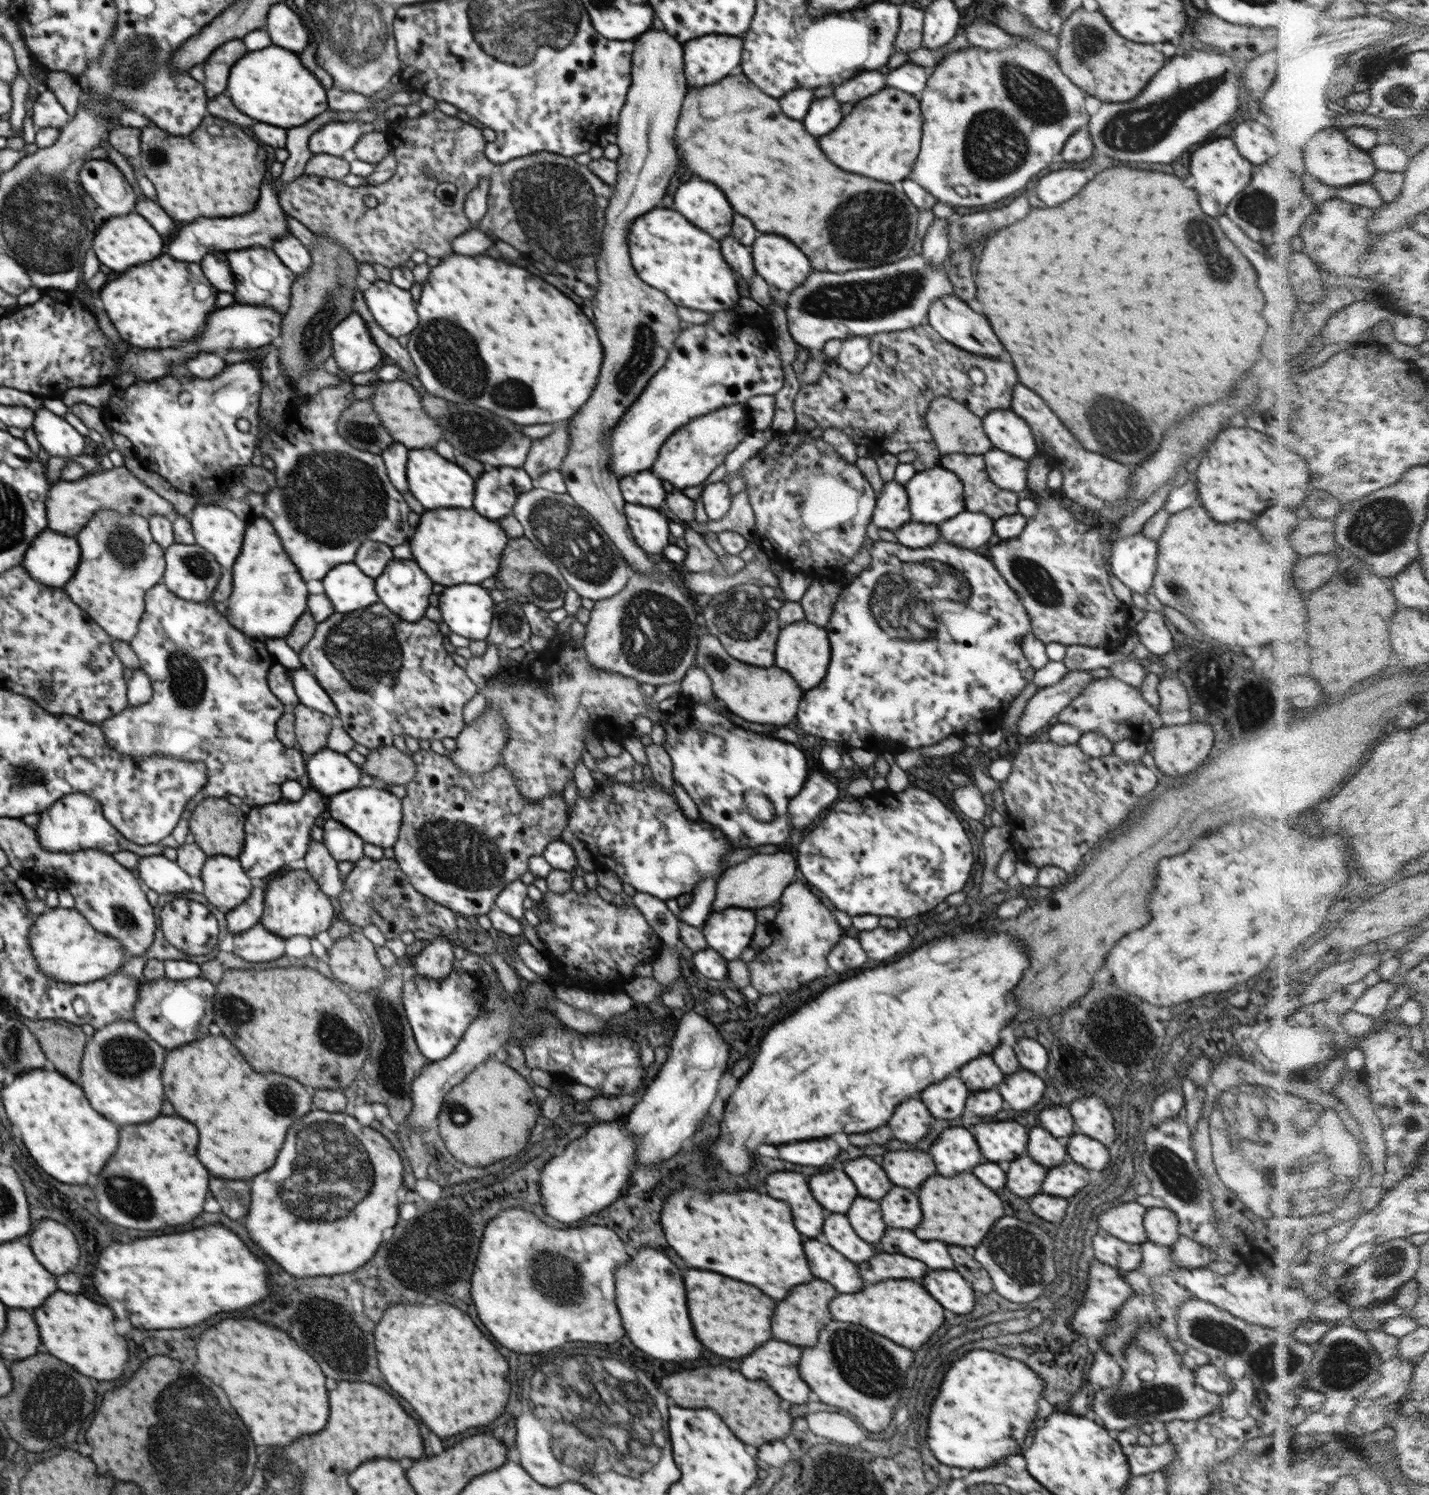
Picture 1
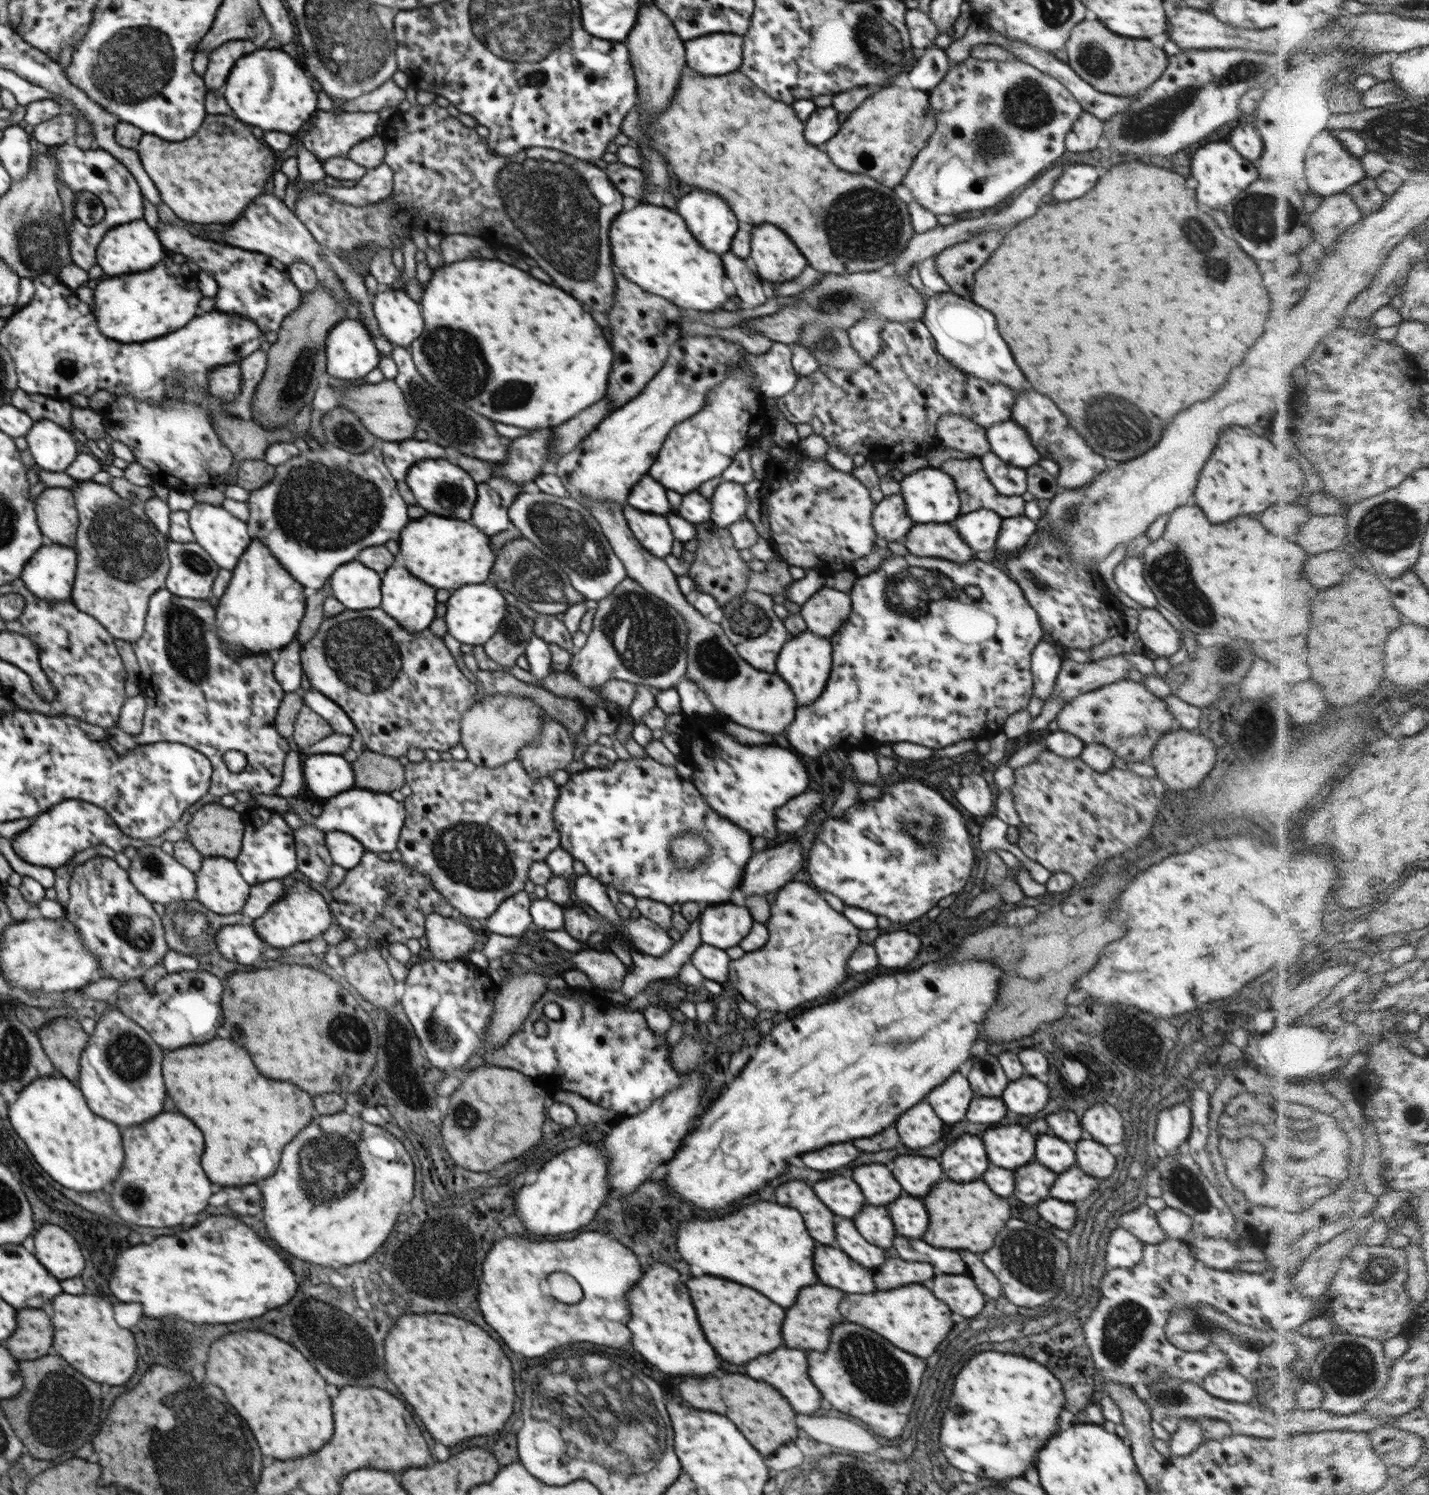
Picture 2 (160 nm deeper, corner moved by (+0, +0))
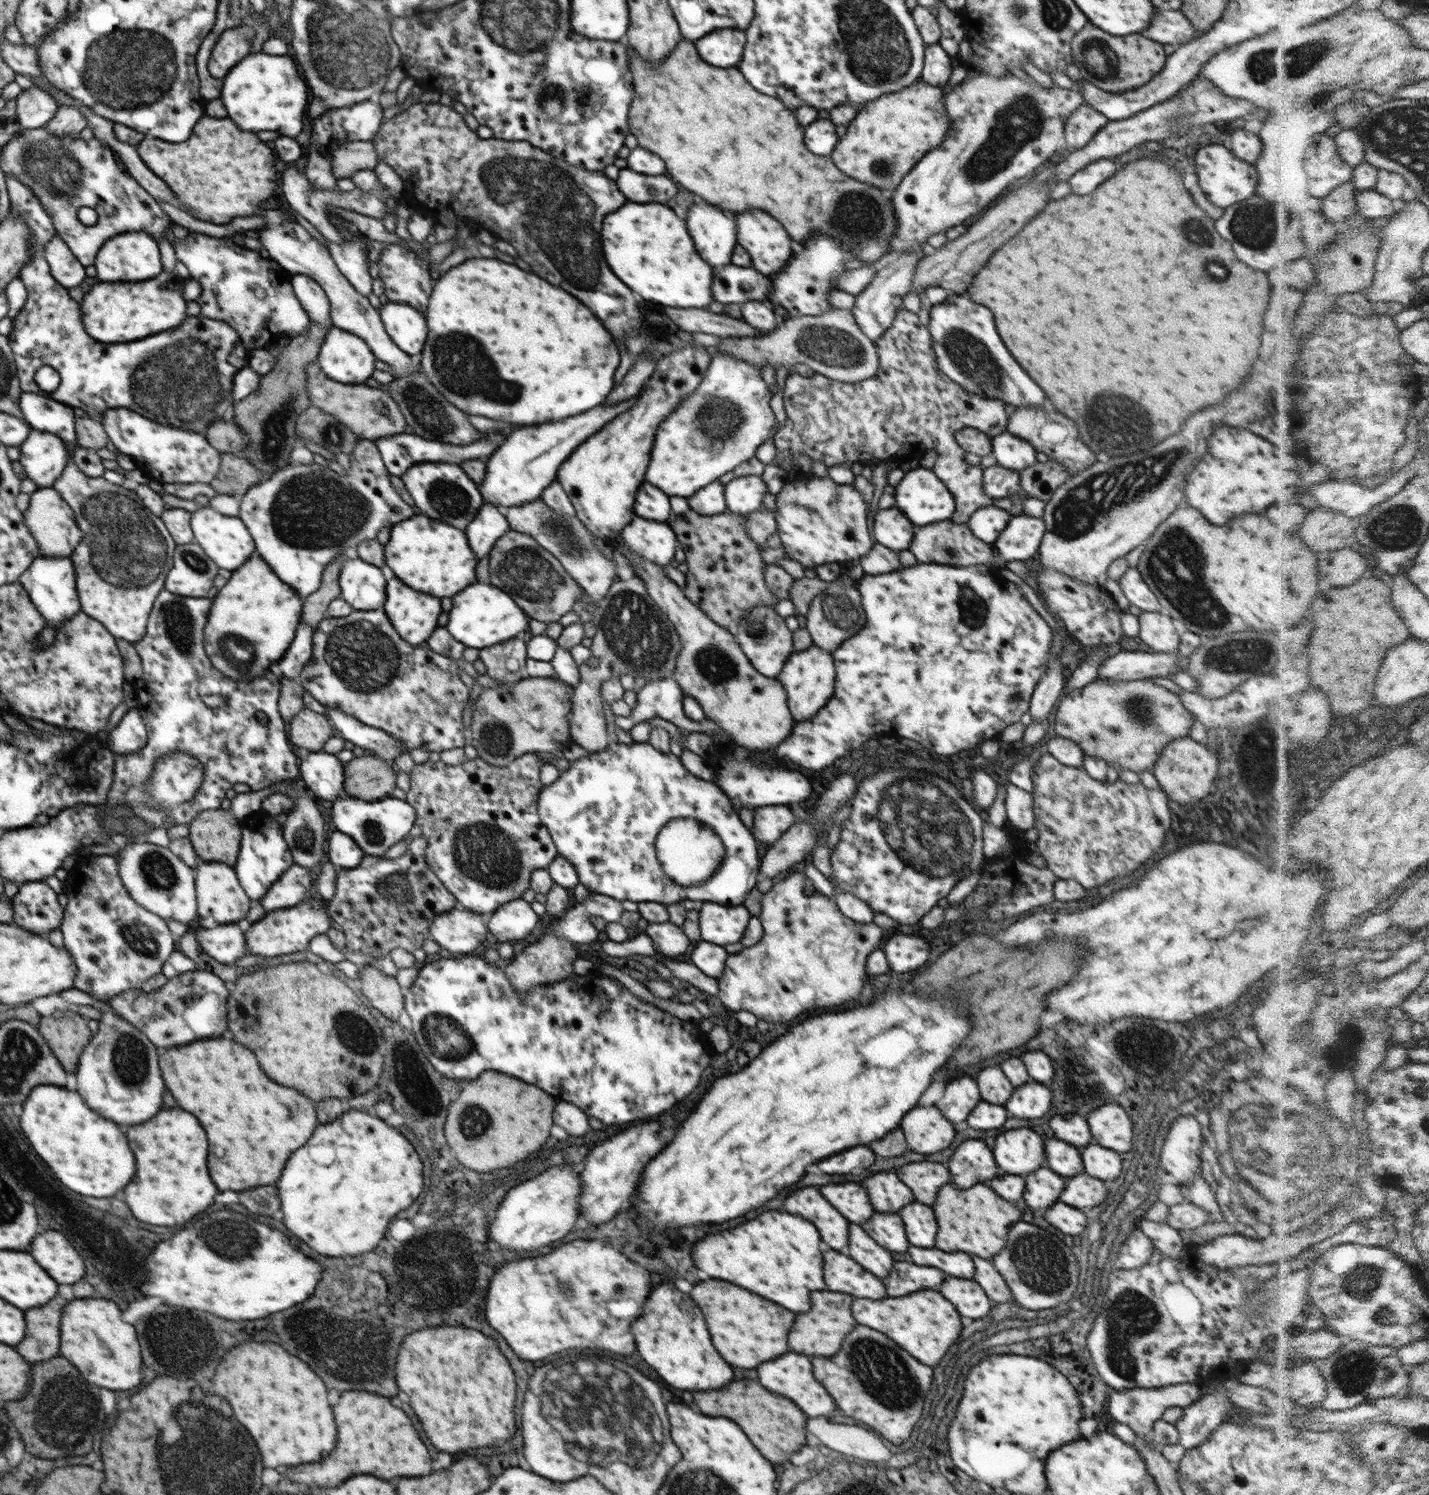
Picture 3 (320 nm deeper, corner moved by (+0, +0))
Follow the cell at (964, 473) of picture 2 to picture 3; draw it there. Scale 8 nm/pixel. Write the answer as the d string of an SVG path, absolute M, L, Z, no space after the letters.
M901 308L896 313L892 326L874 343L880 365L876 378L886 382L846 383L832 380L819 373L810 378L799 376L797 373L790 374L785 380L783 393L787 420L782 430L776 431L773 437L777 449L773 462L778 464L783 458L797 457L804 452L813 460L821 460L827 467L846 461L854 463L854 460L870 463L872 460L899 459L906 464L914 464L925 452L936 448L936 462L931 469L954 497L956 512L952 516L952 522L968 522L970 514L982 506L1002 508L1014 517L1022 515L1024 502L1018 494L1012 495L1009 500L1000 500L990 498L984 492L981 465L966 463L965 450L954 438L957 430L968 427L981 430L990 438L1007 432L1009 415L1006 406L1002 406L1003 402L995 398L984 398L979 393L968 392L940 372L935 352L932 350L930 331L920 323L916 313Z

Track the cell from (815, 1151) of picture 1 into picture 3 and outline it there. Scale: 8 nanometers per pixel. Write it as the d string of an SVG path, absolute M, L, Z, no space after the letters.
M856 1146L850 1148L838 1156L832 1156L828 1160L818 1162L820 1170L828 1172L828 1174L848 1174L856 1168L868 1168L870 1164L874 1164L874 1152L866 1146Z

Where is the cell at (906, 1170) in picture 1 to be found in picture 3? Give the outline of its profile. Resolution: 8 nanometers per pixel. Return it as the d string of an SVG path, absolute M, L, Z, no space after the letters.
M912 1162L898 1170L898 1178L912 1188L914 1198L922 1204L932 1206L938 1190L948 1184L950 1172L938 1162Z

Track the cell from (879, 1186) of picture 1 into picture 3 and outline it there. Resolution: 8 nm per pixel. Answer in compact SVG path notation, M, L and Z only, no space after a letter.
M874 1174L866 1180L868 1196L870 1196L870 1204L878 1210L878 1212L898 1212L900 1208L904 1208L906 1204L914 1202L912 1190L908 1186L904 1186L904 1182L900 1182L900 1178L896 1174Z

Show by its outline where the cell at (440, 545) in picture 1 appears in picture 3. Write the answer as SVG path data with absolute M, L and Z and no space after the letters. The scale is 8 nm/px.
M412 515L409 519L397 522L391 528L390 539L384 546L385 561L393 574L398 576L406 586L412 586L418 592L432 594L436 598L444 596L453 597L466 586L477 582L476 580L476 556L472 550L464 530L460 530L448 523L434 520L426 515Z

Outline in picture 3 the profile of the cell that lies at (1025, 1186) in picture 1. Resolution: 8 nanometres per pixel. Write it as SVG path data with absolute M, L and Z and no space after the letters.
M1040 1168L1026 1176L1024 1200L1030 1208L1048 1208L1058 1202L1066 1182L1048 1168Z

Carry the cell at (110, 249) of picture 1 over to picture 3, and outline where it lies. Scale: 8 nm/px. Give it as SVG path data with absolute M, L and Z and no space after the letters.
M130 232L113 236L100 248L97 256L94 266L98 272L97 277L102 282L148 280L148 278L155 278L163 270L158 243L146 232Z

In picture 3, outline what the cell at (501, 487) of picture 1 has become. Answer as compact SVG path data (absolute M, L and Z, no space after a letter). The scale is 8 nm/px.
M484 501L474 520L466 527L465 533L472 552L478 558L486 558L493 553L498 538L510 529L505 510Z

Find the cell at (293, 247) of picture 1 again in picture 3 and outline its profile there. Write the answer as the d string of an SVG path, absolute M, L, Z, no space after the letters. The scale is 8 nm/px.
M298 274L291 277L296 299L310 317L311 322L321 324L328 331L331 327L329 300L323 288L313 278Z

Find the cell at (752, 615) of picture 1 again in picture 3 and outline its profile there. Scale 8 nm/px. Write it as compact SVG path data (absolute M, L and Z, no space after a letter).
M759 604L739 620L735 641L741 646L744 654L749 658L752 666L768 678L776 679L784 668L784 663L795 651L793 649L793 632L786 627L786 623L774 610L774 606Z

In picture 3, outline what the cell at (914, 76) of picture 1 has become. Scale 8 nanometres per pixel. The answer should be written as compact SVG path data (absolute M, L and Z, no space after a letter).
M940 44L927 45L920 80L932 86L944 88L944 86L948 85L952 71L952 57L942 49Z

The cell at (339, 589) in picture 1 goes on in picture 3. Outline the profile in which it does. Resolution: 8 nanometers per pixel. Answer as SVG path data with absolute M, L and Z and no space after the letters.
M358 556L343 561L340 569L340 598L354 611L376 610L386 602L386 583L383 570Z

